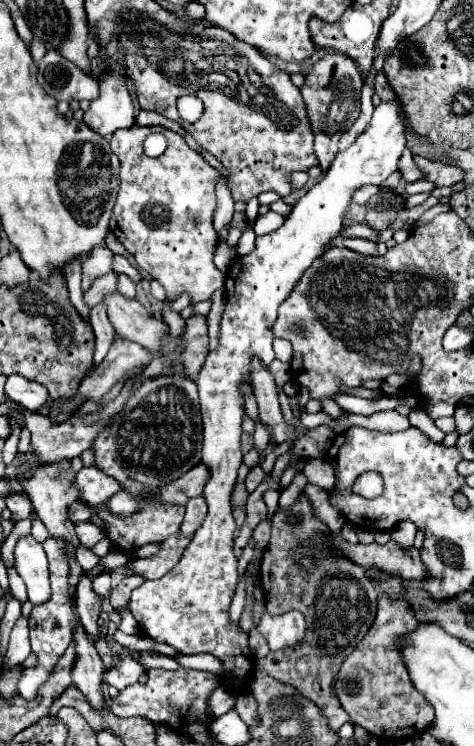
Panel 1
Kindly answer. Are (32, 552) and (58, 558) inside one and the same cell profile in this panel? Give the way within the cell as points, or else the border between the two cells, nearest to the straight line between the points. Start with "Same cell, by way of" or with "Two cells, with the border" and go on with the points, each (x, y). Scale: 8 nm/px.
Two cells, with the border (34, 607), (48, 603), (52, 595), (51, 585), (49, 585), (49, 562), (47, 561), (42, 544)

